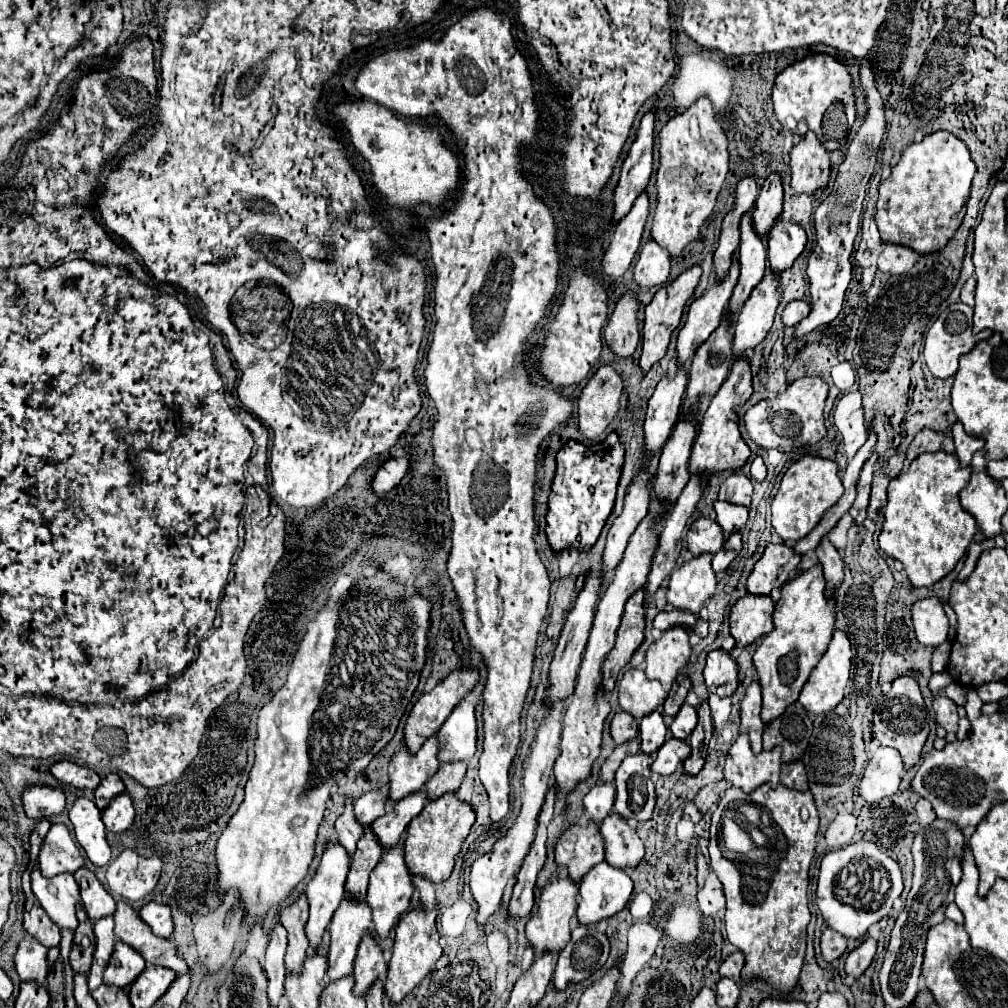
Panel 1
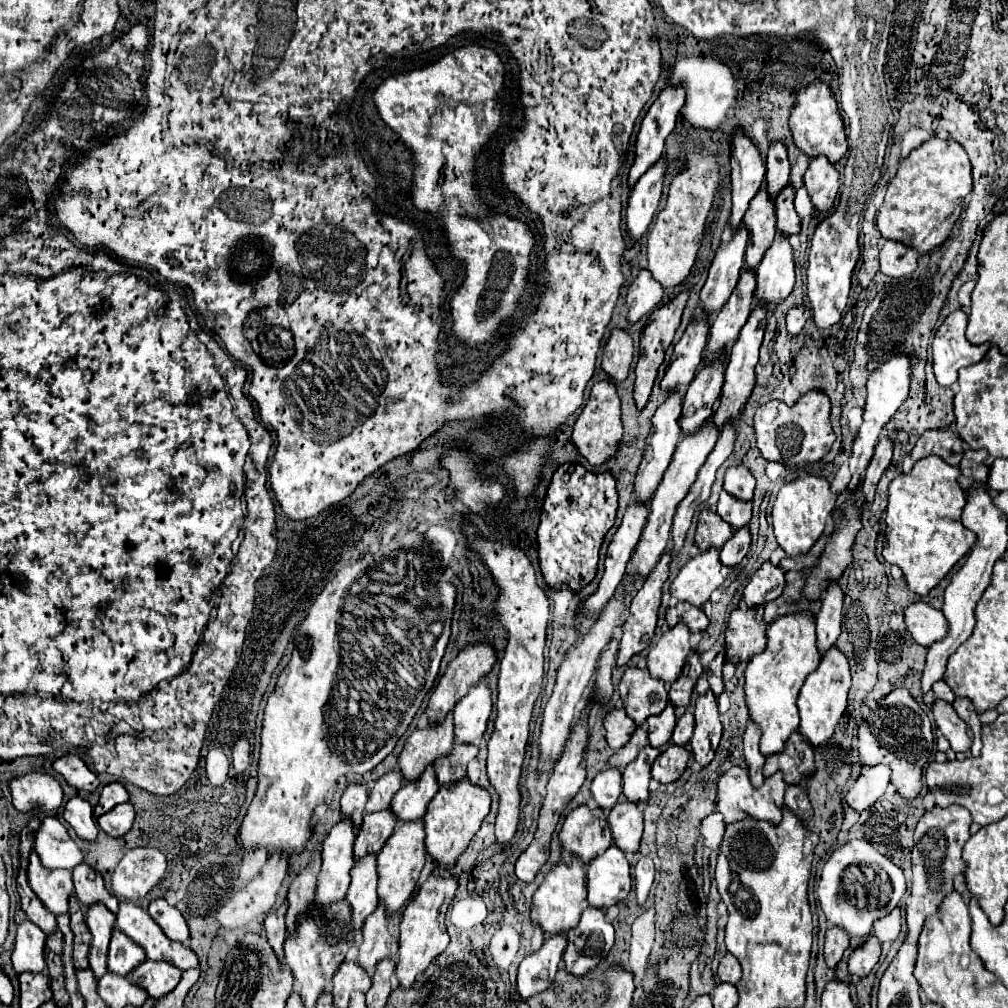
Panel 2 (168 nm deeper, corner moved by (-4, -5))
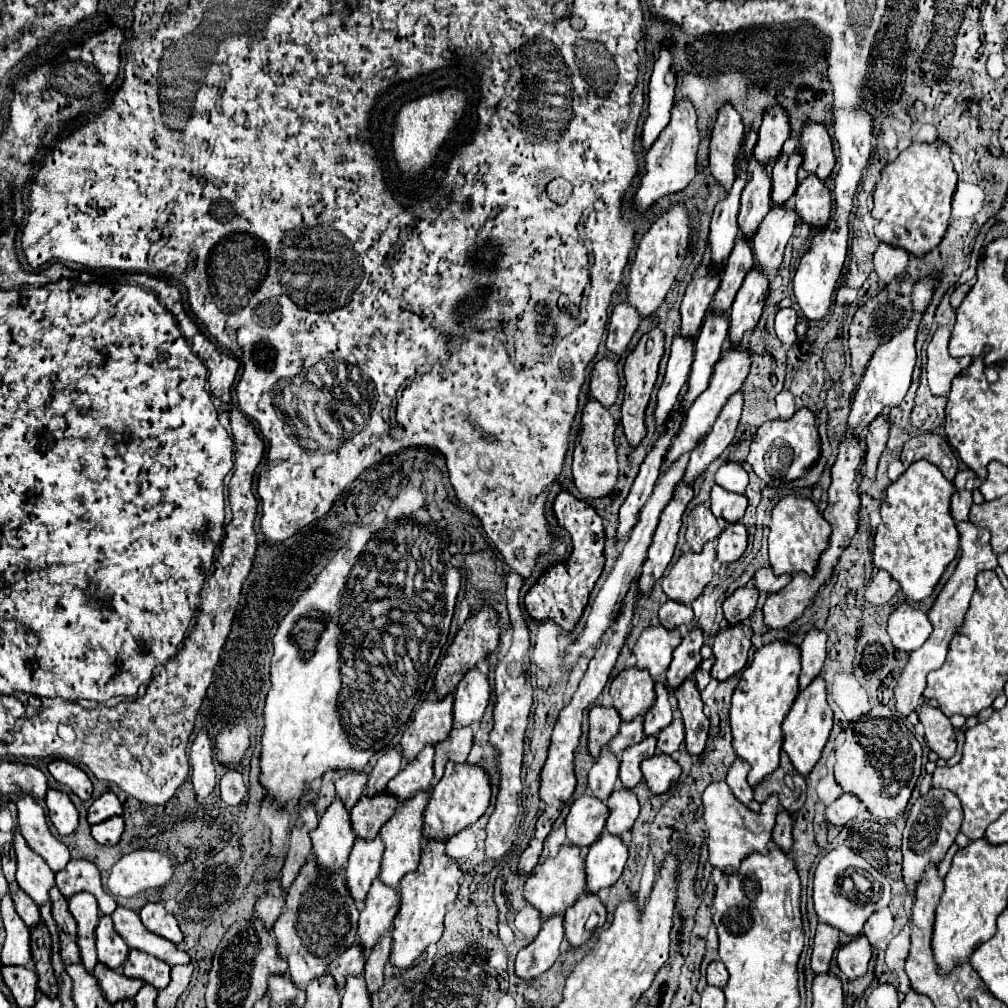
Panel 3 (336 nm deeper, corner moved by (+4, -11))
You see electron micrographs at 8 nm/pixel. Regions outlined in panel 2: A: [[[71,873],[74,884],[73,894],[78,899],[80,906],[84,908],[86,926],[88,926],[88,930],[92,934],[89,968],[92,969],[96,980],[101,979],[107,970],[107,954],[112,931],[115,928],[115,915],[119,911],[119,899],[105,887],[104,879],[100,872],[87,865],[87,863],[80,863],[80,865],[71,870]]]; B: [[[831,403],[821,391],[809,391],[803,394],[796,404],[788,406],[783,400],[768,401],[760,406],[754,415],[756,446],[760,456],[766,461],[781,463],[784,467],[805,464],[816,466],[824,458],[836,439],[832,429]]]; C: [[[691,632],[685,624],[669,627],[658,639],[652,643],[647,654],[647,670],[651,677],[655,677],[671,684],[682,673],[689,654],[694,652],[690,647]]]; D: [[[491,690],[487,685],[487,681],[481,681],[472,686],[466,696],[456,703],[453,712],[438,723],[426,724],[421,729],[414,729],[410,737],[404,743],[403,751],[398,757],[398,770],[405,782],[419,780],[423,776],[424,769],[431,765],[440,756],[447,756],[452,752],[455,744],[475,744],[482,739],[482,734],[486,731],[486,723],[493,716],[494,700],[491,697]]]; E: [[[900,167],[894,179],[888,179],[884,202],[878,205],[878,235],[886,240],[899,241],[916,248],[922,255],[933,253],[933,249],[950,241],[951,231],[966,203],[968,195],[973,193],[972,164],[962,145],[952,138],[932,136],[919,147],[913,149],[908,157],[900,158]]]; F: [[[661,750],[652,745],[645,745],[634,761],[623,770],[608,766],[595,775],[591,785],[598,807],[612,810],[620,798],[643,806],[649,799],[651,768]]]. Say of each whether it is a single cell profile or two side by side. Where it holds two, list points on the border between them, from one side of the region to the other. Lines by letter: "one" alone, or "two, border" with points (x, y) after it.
A: two, border (84, 909), (98, 901), (114, 915)
B: one
C: one
D: two, border (453, 712), (452, 723), (455, 743)
E: one
F: two, border (623, 770), (621, 773), (623, 797)

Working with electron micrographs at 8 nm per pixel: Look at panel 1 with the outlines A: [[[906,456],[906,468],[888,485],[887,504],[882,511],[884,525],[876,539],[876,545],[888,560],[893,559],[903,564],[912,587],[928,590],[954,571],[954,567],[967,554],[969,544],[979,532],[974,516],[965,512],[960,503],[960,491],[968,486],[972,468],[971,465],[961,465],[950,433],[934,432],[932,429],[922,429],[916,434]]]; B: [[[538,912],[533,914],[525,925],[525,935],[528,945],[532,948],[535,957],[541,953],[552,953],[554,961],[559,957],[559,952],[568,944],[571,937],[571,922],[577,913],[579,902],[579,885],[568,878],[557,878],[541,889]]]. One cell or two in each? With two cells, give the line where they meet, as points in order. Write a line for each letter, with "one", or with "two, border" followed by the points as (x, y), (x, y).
A: two, border (954, 453), (941, 450), (920, 453), (907, 464)
B: one

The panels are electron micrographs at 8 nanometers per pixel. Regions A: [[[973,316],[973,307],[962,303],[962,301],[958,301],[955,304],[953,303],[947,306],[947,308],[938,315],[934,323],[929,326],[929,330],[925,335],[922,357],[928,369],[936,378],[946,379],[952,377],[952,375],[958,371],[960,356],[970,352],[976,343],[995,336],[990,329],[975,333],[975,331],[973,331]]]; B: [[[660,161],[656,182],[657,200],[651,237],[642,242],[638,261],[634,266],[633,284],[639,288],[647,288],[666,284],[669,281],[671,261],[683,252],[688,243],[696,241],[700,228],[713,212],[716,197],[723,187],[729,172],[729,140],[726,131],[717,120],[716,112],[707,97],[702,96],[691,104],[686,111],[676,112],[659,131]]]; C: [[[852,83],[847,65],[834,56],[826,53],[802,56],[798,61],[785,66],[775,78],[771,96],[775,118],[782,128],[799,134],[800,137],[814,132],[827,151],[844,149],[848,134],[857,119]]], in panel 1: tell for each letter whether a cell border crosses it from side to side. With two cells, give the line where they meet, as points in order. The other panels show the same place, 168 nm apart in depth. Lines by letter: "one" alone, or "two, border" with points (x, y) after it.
A: one
B: two, border (650, 238), (655, 240), (673, 257)
C: one

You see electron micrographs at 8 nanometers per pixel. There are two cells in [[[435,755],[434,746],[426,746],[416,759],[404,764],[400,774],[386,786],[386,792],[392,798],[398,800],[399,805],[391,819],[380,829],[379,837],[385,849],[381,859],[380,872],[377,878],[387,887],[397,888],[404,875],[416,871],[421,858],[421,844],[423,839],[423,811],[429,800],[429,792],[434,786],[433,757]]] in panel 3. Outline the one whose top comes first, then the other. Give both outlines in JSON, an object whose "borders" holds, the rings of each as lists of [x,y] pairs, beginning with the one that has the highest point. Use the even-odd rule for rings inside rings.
{"borders":[[[[426,746],[416,759],[404,764],[400,774],[386,786],[386,792],[398,802],[408,801],[417,793],[431,792],[434,786],[434,746]]],[[[429,792],[417,793],[408,801],[399,802],[396,812],[380,829],[379,837],[385,849],[381,859],[380,872],[377,878],[387,887],[397,888],[404,875],[416,871],[421,858],[421,844],[423,839],[423,811],[429,800]]]]}

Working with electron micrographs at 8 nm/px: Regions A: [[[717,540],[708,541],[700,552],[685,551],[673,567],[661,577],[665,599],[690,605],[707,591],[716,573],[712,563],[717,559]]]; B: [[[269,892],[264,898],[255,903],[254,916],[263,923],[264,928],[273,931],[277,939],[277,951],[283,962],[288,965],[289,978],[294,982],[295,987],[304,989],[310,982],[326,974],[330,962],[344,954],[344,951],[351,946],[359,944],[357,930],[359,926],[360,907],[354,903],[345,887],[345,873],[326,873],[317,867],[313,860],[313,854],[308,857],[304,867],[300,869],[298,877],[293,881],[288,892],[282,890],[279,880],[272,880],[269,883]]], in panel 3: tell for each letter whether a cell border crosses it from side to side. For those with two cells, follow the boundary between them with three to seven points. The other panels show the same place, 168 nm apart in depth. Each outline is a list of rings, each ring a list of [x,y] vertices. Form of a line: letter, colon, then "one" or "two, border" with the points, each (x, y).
A: one
B: two, border (285, 892), (283, 908), (271, 929)

